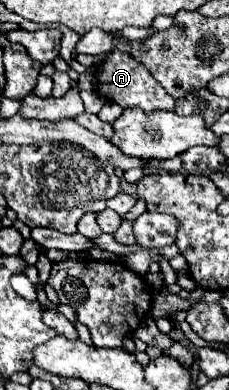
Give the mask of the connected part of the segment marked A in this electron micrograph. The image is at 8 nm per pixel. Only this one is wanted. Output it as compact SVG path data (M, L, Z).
M112 51L110 57L102 65L98 65L96 79L98 79L98 91L106 99L118 103L122 109L126 109L126 107L142 107L146 113L158 111L158 109L162 109L162 111L172 111L174 109L174 99L150 75L150 71L128 53Z

